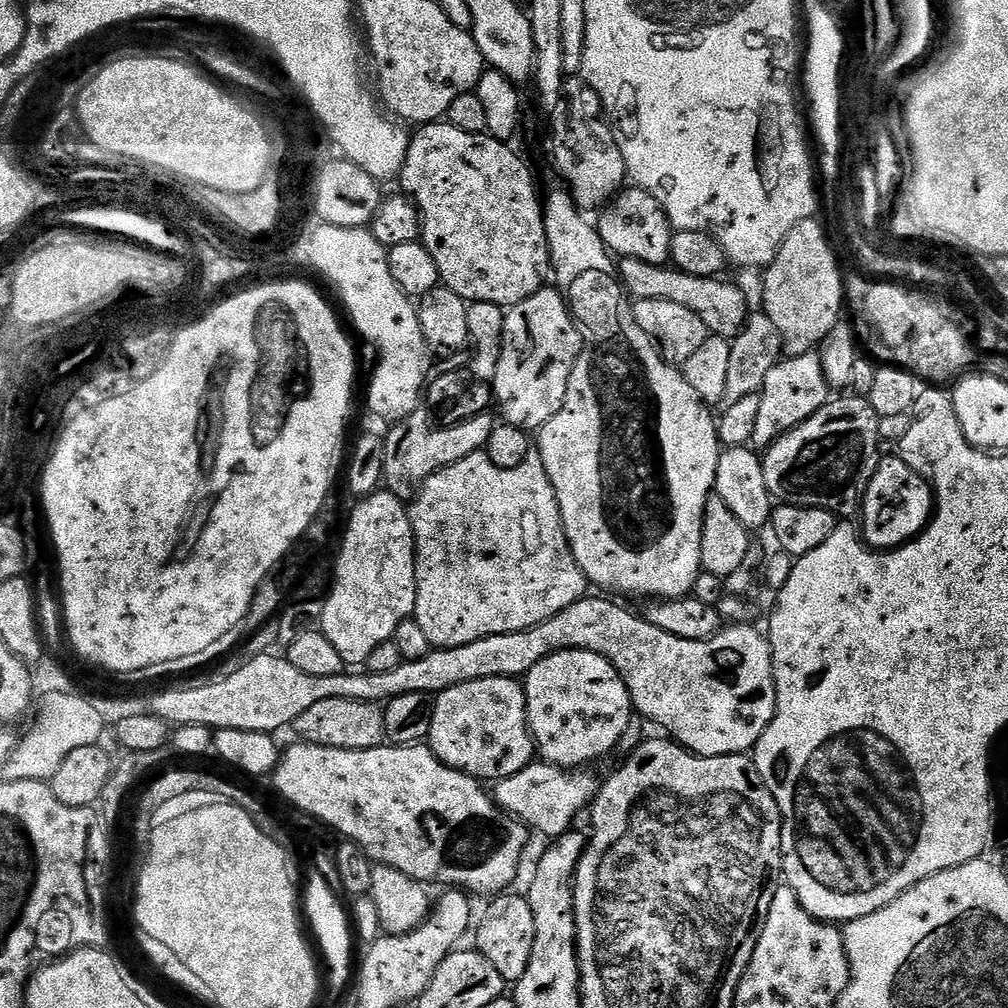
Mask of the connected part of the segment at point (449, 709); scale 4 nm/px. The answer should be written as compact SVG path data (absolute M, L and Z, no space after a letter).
M503 676L478 678L474 682L462 682L462 686L450 686L450 690L435 697L427 743L445 766L481 782L505 780L510 774L518 774L518 770L526 770L538 753L528 728L523 683Z

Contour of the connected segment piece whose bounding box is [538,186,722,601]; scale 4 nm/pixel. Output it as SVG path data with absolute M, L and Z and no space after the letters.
M567 187L552 188L543 197L544 205L544 225L548 235L548 251L550 253L550 272L557 285L564 284L568 280L568 268L584 268L572 280L572 285L566 291L568 307L572 310L572 318L576 321L576 326L580 330L582 347L580 357L576 359L574 370L570 374L570 382L566 386L566 398L562 406L538 429L540 436L540 448L538 454L542 458L542 466L546 466L546 474L554 486L554 494L558 498L560 507L560 517L564 533L568 539L570 550L582 570L585 581L589 585L597 584L600 589L608 594L621 592L624 596L652 596L657 601L678 600L687 597L691 593L694 582L702 570L700 559L702 558L702 522L704 521L704 507L708 497L713 495L716 487L716 471L722 445L720 436L716 433L717 421L711 416L709 405L690 390L690 382L686 382L683 371L679 367L668 363L660 354L660 349L653 344L652 339L638 326L638 322L632 313L633 301L629 299L624 291L623 284L620 283L617 272L617 265L610 255L607 246L602 242L599 231L587 224L585 213L576 207L576 202L572 198Z

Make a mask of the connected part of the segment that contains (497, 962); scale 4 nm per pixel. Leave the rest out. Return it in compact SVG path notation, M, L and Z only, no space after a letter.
M500 894L489 899L488 909L481 916L479 913L474 924L474 948L492 963L498 974L502 974L505 985L512 986L522 978L522 974L526 974L526 966L530 966L530 954L534 950L534 910L530 910L527 895L508 895L512 894Z

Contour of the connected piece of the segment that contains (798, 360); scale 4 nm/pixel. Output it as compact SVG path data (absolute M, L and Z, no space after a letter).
M815 351L781 359L772 367L770 374L766 374L766 382L758 395L758 418L754 425L752 444L757 449L767 450L783 432L794 430L794 426L806 422L806 418L828 403L830 389L824 377L824 361Z

